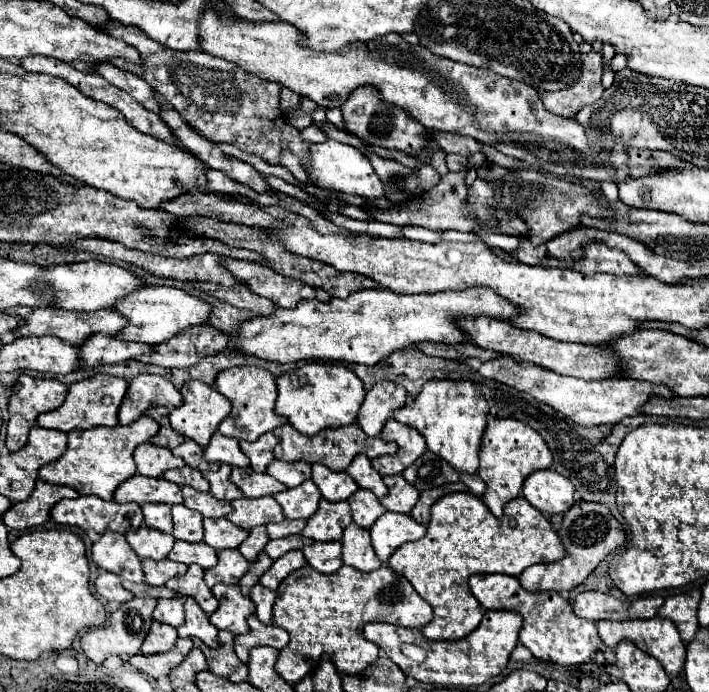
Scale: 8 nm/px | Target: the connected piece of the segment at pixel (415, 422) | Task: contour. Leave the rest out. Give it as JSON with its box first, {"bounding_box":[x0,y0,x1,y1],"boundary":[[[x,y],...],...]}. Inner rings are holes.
{"bounding_box":[393,381,489,473],"boundary":[[[429,381],[421,393],[413,399],[411,405],[405,405],[393,413],[393,417],[409,427],[415,427],[425,439],[427,447],[441,455],[451,467],[465,473],[477,473],[479,469],[479,451],[483,433],[487,427],[489,407],[471,381]]]}

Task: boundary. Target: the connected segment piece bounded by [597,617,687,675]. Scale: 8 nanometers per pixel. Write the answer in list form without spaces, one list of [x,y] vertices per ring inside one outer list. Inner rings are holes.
[[[651,617],[651,619],[635,619],[635,621],[599,621],[597,629],[599,629],[599,637],[603,639],[603,643],[607,647],[617,647],[617,643],[621,643],[621,639],[629,639],[641,651],[653,655],[661,663],[661,667],[667,671],[667,675],[677,675],[685,665],[687,647],[679,639],[679,631],[669,619]]]

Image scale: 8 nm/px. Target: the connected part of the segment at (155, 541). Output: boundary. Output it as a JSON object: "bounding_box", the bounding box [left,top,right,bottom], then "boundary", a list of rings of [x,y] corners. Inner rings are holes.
{"bounding_box":[125,527,175,561],"boundary":[[[139,527],[137,531],[125,533],[125,537],[141,559],[149,557],[149,559],[155,559],[155,561],[165,559],[167,553],[171,551],[173,543],[175,543],[173,535],[161,533],[157,529],[149,529],[149,527]]]}

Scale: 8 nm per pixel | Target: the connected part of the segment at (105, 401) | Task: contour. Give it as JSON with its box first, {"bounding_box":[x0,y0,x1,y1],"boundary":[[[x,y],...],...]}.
{"bounding_box":[37,373,127,433],"boundary":[[[99,373],[95,377],[73,383],[67,391],[67,399],[63,401],[63,405],[49,411],[49,413],[41,413],[37,417],[37,423],[41,427],[59,429],[59,431],[65,431],[65,433],[69,433],[71,429],[91,429],[91,427],[97,427],[97,425],[113,427],[119,421],[117,411],[119,411],[119,405],[123,401],[123,397],[125,397],[125,391],[127,391],[127,381],[125,379]]]}

